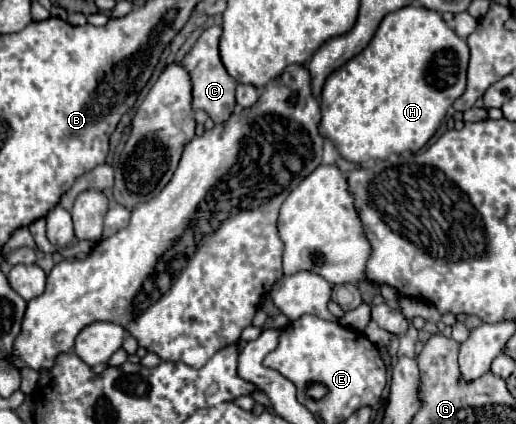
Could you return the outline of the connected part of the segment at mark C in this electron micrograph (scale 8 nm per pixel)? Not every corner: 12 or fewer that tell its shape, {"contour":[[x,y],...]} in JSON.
{"contour":[[219,25],[207,27],[181,63],[193,109],[225,123],[237,81],[221,63]]}

